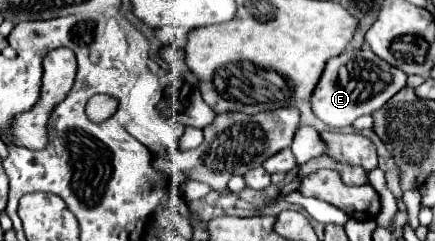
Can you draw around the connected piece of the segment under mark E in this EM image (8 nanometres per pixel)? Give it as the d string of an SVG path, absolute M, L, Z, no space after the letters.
M364 45L364 49L344 51L328 61L310 103L316 117L320 117L328 127L342 129L352 125L358 117L378 111L402 87L406 87L406 75L400 69L384 63L384 59L376 57L372 49Z

